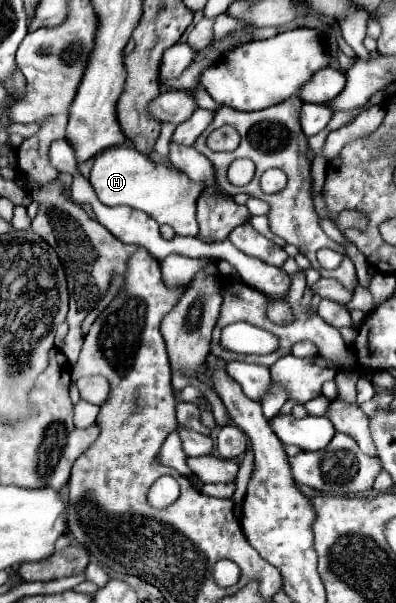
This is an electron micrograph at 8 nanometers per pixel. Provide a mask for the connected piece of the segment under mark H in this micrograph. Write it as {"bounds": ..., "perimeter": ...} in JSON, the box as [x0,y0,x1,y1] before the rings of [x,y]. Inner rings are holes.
{"bounds":[90,146,198,236],"perimeter":[[[114,146],[100,152],[94,158],[90,184],[98,200],[106,206],[120,206],[120,204],[132,206],[152,216],[158,224],[172,226],[174,232],[180,236],[198,236],[198,222],[196,222],[198,184],[190,184],[190,180],[182,176],[182,172],[166,166],[164,162],[150,160],[130,146]]]}

